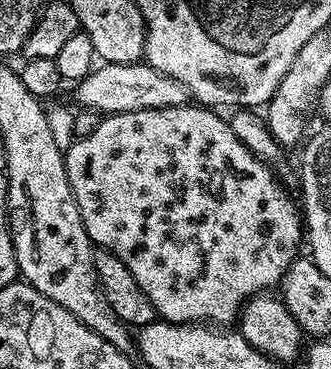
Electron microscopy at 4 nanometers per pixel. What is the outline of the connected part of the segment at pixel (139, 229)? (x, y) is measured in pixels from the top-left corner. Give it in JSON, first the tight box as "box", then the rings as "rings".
{"box":[64,104,302,324],"rings":[[[189,104],[162,108],[161,110],[143,110],[142,112],[126,112],[125,114],[109,114],[101,117],[98,128],[84,138],[76,138],[71,148],[64,151],[64,163],[70,180],[70,188],[74,192],[74,200],[78,204],[78,212],[82,216],[82,224],[97,247],[109,250],[138,280],[138,288],[150,296],[150,304],[154,304],[157,315],[166,322],[191,322],[200,324],[207,320],[212,324],[232,324],[240,317],[241,310],[257,294],[271,291],[271,286],[279,287],[284,280],[284,273],[302,250],[302,210],[297,199],[284,191],[284,186],[275,178],[273,167],[258,160],[238,136],[234,136],[229,119],[219,118],[215,109]]]}

